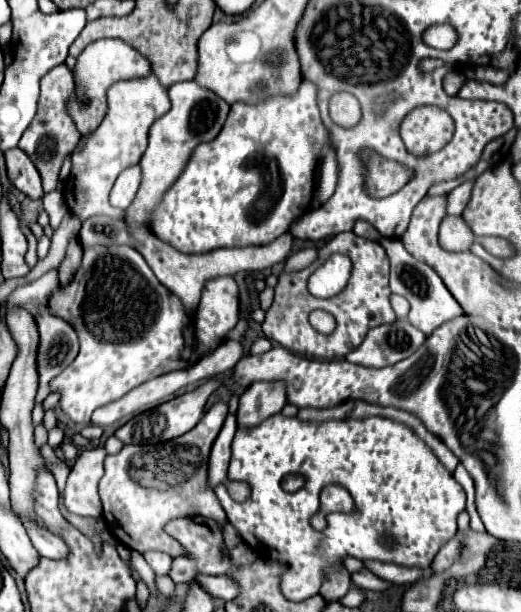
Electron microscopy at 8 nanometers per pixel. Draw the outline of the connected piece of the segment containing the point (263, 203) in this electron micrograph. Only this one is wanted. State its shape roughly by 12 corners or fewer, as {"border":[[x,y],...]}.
{"border":[[311,82],[233,104],[153,214],[185,254],[269,244],[327,146]]}

